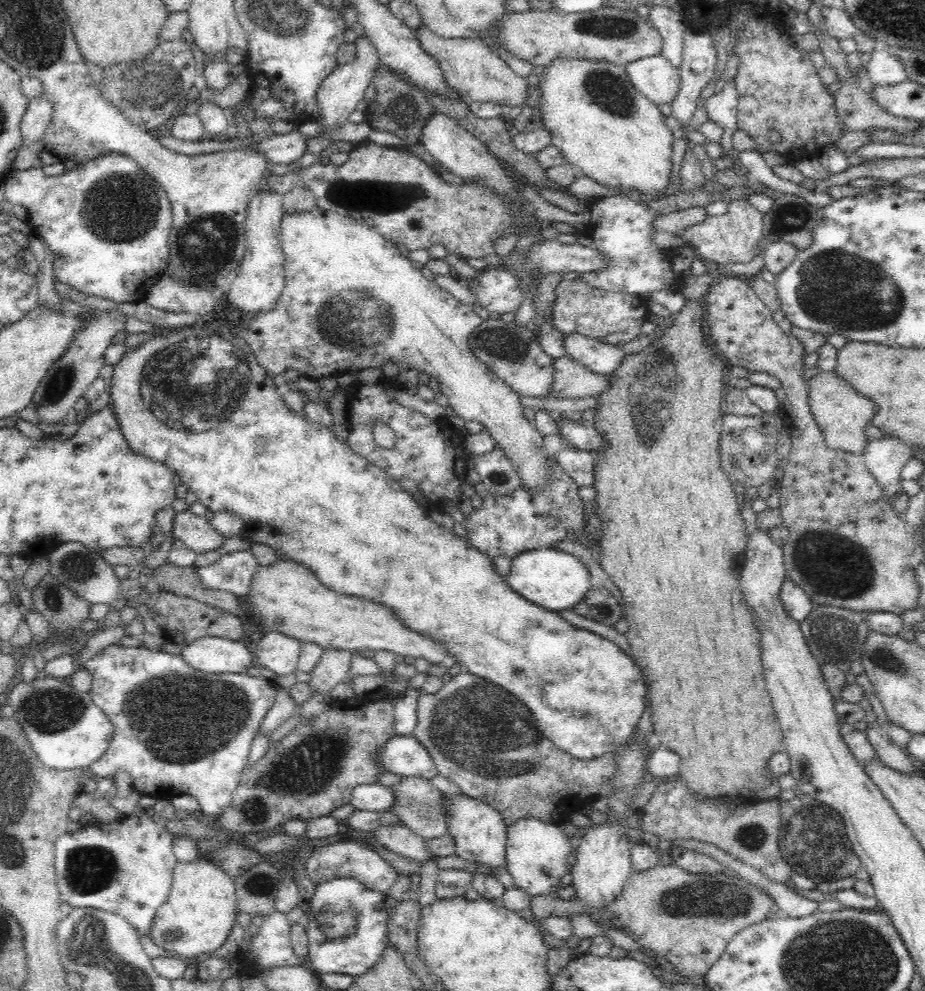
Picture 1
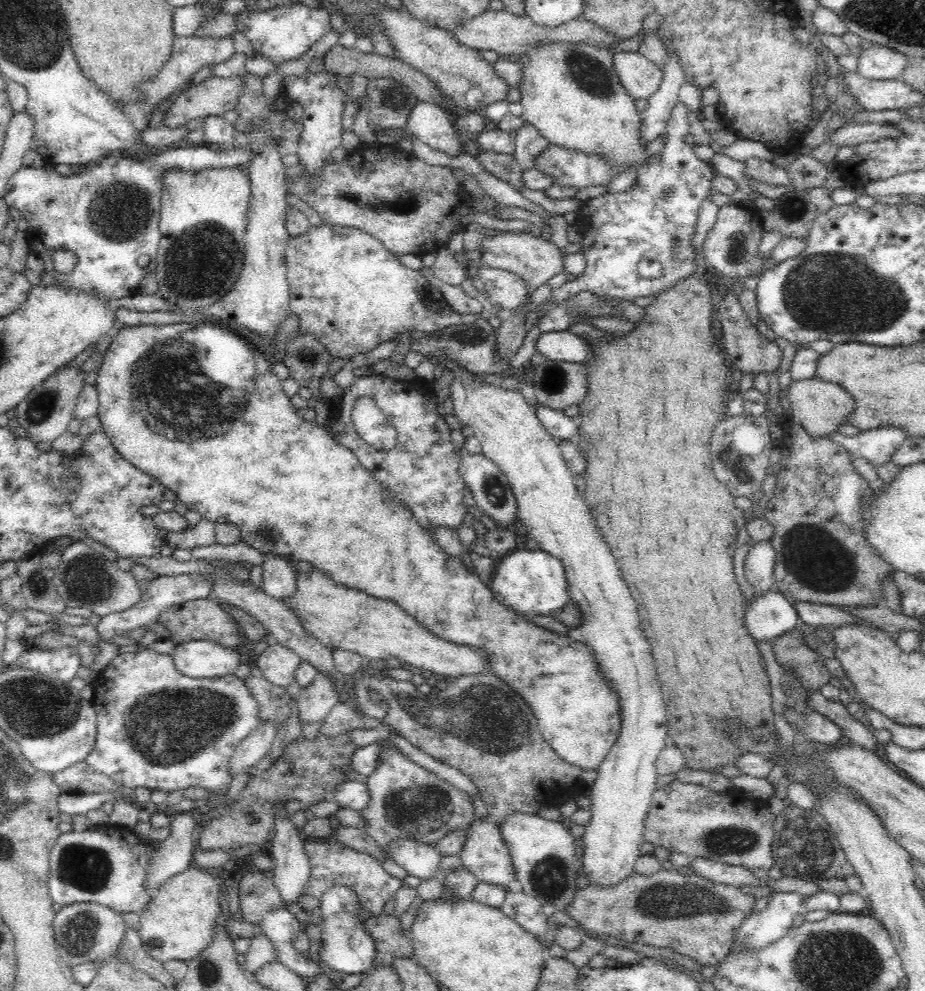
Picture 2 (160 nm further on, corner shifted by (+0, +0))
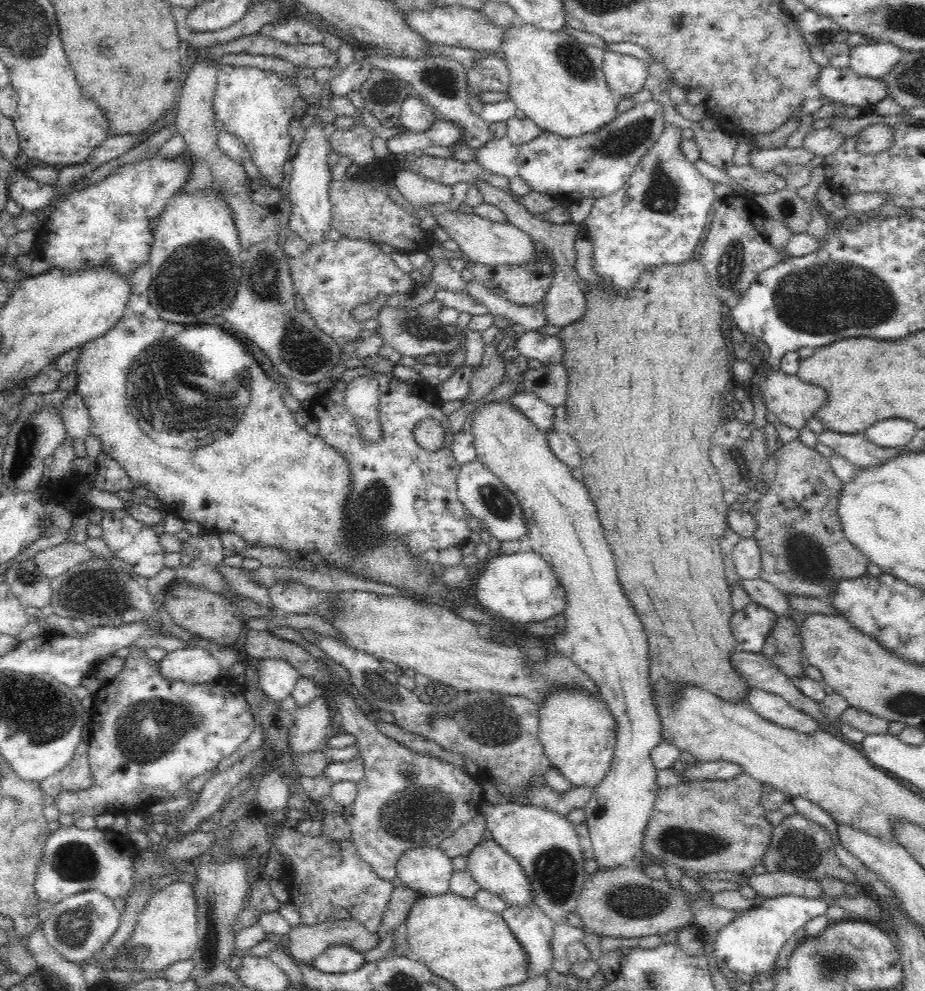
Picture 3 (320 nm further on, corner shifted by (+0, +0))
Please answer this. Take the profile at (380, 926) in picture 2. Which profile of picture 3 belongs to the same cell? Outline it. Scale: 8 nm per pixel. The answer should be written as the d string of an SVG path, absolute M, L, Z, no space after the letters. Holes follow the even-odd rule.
M328 920L314 925L293 926L284 937L288 937L288 946L284 949L295 963L310 963L313 958L322 954L329 946L346 945L357 951L367 951L379 943L376 933L368 932L364 925L356 920Z

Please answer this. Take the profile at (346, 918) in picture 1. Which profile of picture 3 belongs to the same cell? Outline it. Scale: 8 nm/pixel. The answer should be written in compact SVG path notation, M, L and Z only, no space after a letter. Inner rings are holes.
M332 945L313 958L310 963L319 972L341 974L358 971L365 961L361 951L346 945Z

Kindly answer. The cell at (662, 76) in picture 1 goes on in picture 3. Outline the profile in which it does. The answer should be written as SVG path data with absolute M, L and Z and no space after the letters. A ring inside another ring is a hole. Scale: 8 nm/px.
M604 51L602 73L616 95L634 94L649 82L641 59L615 51Z

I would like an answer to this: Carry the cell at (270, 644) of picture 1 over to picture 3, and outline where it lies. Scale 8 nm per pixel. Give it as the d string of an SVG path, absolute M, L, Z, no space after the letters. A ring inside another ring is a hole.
M260 659L255 668L259 675L259 691L270 700L284 701L299 679L298 671L282 659Z

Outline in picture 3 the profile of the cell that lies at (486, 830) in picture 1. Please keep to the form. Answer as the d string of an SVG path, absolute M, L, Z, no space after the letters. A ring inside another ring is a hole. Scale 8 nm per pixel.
M494 840L482 841L468 854L467 858L467 870L472 874L481 890L498 896L508 908L520 908L520 906L534 904L532 885L530 885L530 880L526 877L522 866Z

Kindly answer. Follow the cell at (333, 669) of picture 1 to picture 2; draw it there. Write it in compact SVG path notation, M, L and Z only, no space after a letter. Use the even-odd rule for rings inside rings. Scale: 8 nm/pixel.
M317 673L314 682L303 688L294 700L300 728L310 723L322 724L335 704L338 704L338 695L332 679Z

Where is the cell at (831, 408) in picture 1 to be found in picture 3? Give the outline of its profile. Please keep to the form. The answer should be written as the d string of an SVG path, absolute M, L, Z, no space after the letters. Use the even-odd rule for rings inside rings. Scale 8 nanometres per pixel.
M758 340L755 346L763 357L762 375L758 383L758 393L764 399L765 410L772 412L776 416L776 419L780 421L780 425L802 431L805 429L806 420L813 416L818 408L827 404L827 391L824 388L812 384L806 384L796 376L785 374L780 369L769 370L769 346L762 342L762 340Z

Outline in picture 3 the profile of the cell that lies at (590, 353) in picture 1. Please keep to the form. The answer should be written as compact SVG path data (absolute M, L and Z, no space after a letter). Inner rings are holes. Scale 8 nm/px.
M526 331L526 333L501 340L503 347L512 347L518 351L518 356L536 358L542 364L562 363L564 357L564 345L555 336L539 334L536 331Z

